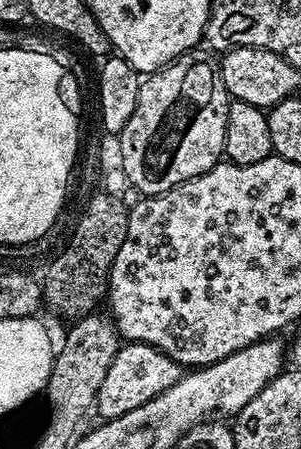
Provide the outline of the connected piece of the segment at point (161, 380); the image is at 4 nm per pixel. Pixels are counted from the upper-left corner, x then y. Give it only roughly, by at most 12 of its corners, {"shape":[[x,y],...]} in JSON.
{"shape":[[121,344],[96,393],[111,419],[162,395],[182,366],[149,345]]}

